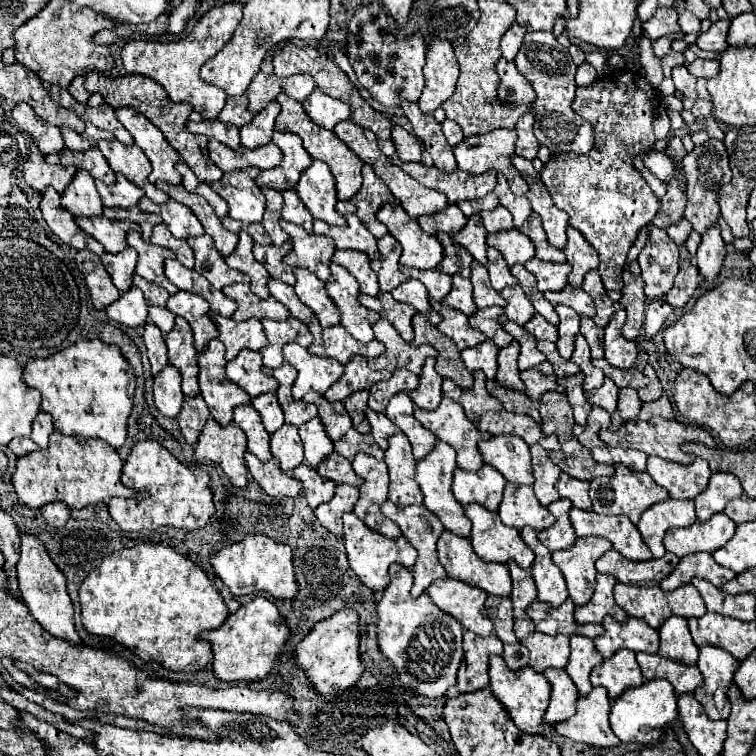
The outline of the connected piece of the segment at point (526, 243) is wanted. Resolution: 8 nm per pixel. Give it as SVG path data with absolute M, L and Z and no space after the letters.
M512 228L508 232L488 234L486 242L488 242L488 246L500 250L510 266L518 264L518 262L524 264L526 260L534 258L534 246L532 246L530 238L524 236L522 232L518 232L516 228Z

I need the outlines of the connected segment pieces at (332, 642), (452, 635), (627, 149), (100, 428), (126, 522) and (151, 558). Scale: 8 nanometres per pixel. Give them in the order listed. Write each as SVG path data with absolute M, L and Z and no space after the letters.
M352 608L338 610L330 618L314 624L310 634L296 646L296 662L312 680L312 686L320 694L330 694L338 690L352 688L362 672L364 662L360 660L360 638L358 638L358 612Z
M402 564L390 566L390 584L382 592L378 608L378 644L386 658L398 668L400 682L410 694L440 698L456 684L456 672L462 662L462 624L432 604L428 592L418 598L410 594L412 572Z
M630 71L576 88L572 110L592 124L594 148L586 156L572 152L550 156L540 172L554 204L570 216L570 226L580 230L596 248L600 256L598 272L606 290L622 290L622 272L628 250L634 244L638 230L646 226L660 208L658 198L632 166L632 158L646 152L656 140L652 120L658 102L658 94L646 78Z
M82 340L72 346L68 346L62 352L56 352L48 358L34 358L24 366L24 382L30 388L40 390L42 394L42 410L48 412L54 420L56 430L78 436L80 440L88 438L102 438L112 448L120 448L126 440L126 422L132 412L132 398L134 398L134 386L136 376L128 360L122 356L120 348L116 344L106 344L100 340Z
M154 440L134 444L122 468L122 484L140 492L138 498L112 498L108 502L110 516L126 532L136 532L144 528L156 530L160 526L198 530L204 528L214 516L208 470L193 469L180 464L164 446Z
M136 544L112 552L96 570L92 570L80 586L82 624L90 634L108 636L122 646L134 650L140 658L154 658L174 672L196 672L212 664L212 646L202 640L202 630L218 628L230 614L220 588L186 556L162 544Z

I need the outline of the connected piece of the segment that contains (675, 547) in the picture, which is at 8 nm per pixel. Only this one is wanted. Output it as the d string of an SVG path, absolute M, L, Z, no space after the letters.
M722 512L714 514L710 520L696 520L686 528L672 528L664 536L664 546L676 556L688 556L694 552L714 552L724 546L736 532L736 524Z

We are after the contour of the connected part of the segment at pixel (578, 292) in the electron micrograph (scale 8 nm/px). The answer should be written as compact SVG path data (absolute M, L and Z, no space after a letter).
M564 286L558 292L544 292L544 296L550 304L566 304L574 308L580 316L590 316L590 318L594 316L594 302L582 288Z

